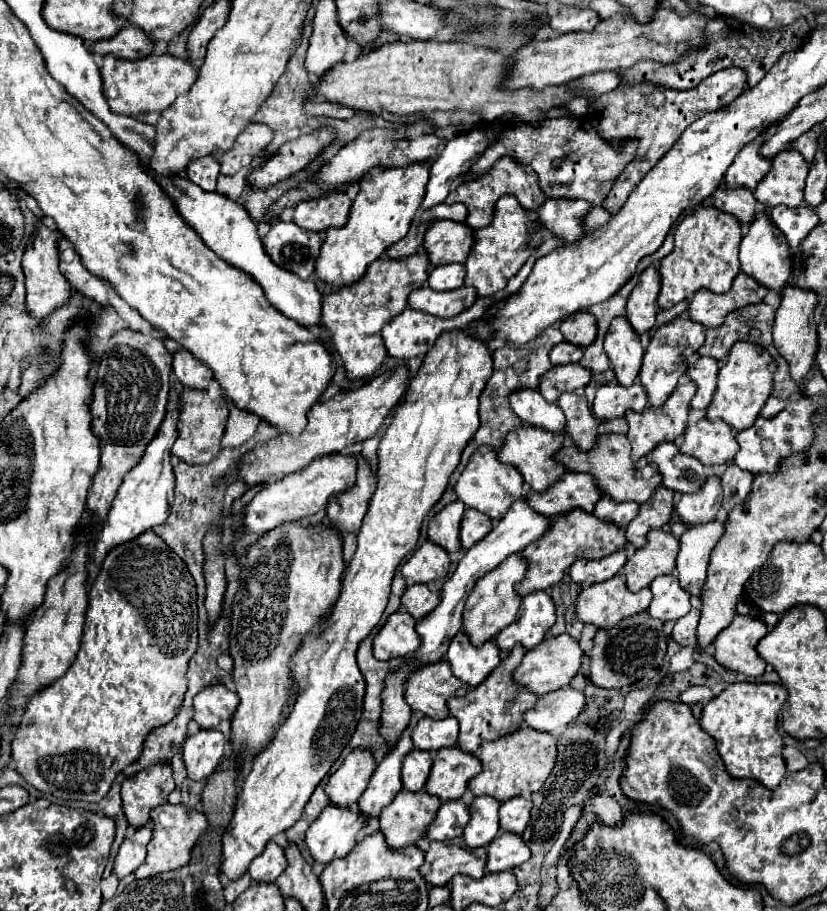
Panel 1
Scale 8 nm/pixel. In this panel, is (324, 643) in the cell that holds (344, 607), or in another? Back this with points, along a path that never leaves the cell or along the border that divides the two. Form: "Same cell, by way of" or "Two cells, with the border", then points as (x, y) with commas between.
Same cell, by way of (338, 627), (322, 641)

